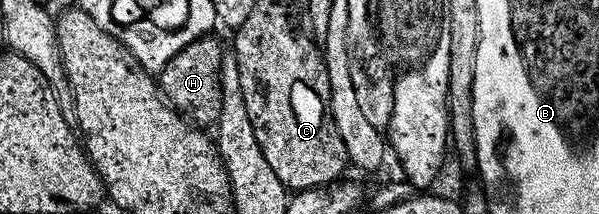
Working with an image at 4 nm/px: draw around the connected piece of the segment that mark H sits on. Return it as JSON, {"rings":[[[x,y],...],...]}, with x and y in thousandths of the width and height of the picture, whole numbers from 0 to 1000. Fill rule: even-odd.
{"rings":[[[344,164],[322,187],[287,262],[265,332],[265,402],[270,449],[287,505],[336,593],[361,579],[369,528],[371,416],[367,313],[376,229],[356,164]]]}

